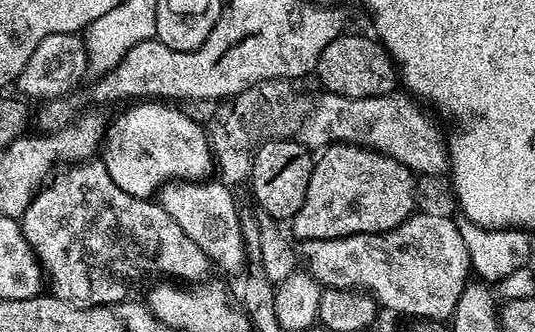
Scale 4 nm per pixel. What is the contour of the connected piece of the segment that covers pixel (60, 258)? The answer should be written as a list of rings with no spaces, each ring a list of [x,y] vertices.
[[[86,160],[66,165],[62,170],[65,171],[62,174],[60,172],[54,173],[49,181],[29,199],[25,207],[25,213],[19,219],[23,236],[29,247],[33,249],[33,254],[37,257],[38,262],[41,263],[41,269],[47,279],[48,289],[53,297],[63,300],[75,308],[110,306],[116,302],[126,301],[132,295],[129,293],[132,292],[133,286],[147,281],[148,278],[157,278],[153,280],[180,280],[182,283],[192,284],[202,281],[208,275],[205,273],[211,269],[211,263],[203,252],[203,248],[199,248],[199,244],[195,244],[195,240],[191,240],[191,236],[187,236],[187,232],[183,232],[183,228],[179,228],[179,224],[175,224],[175,220],[171,220],[171,216],[167,216],[167,212],[156,201],[148,198],[136,198],[127,192],[123,192],[123,188],[116,186],[111,180],[111,172],[107,172],[104,161]]]

